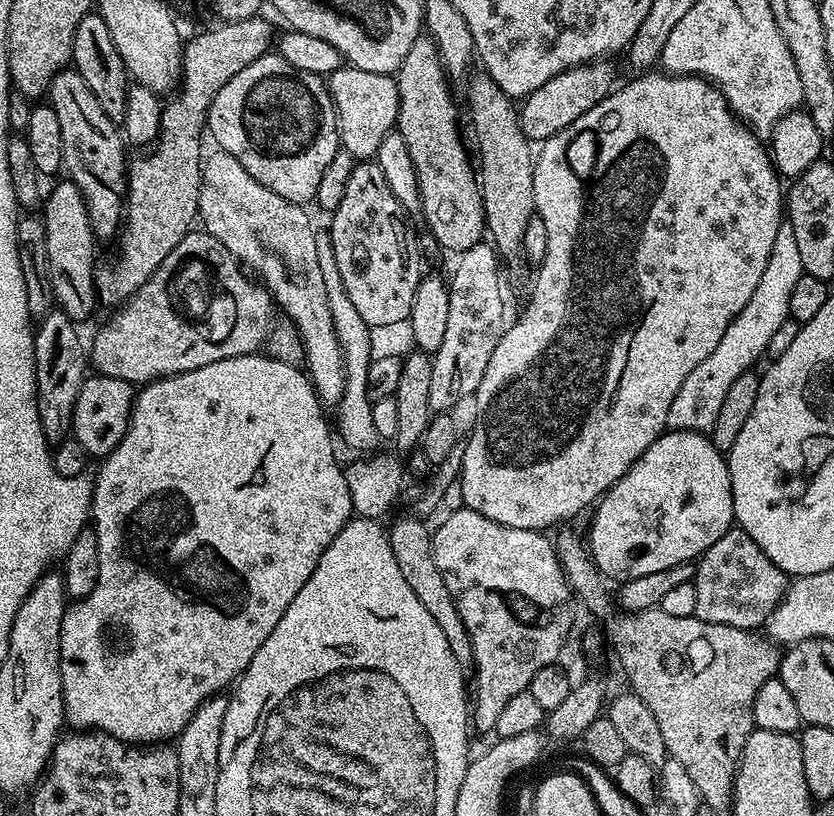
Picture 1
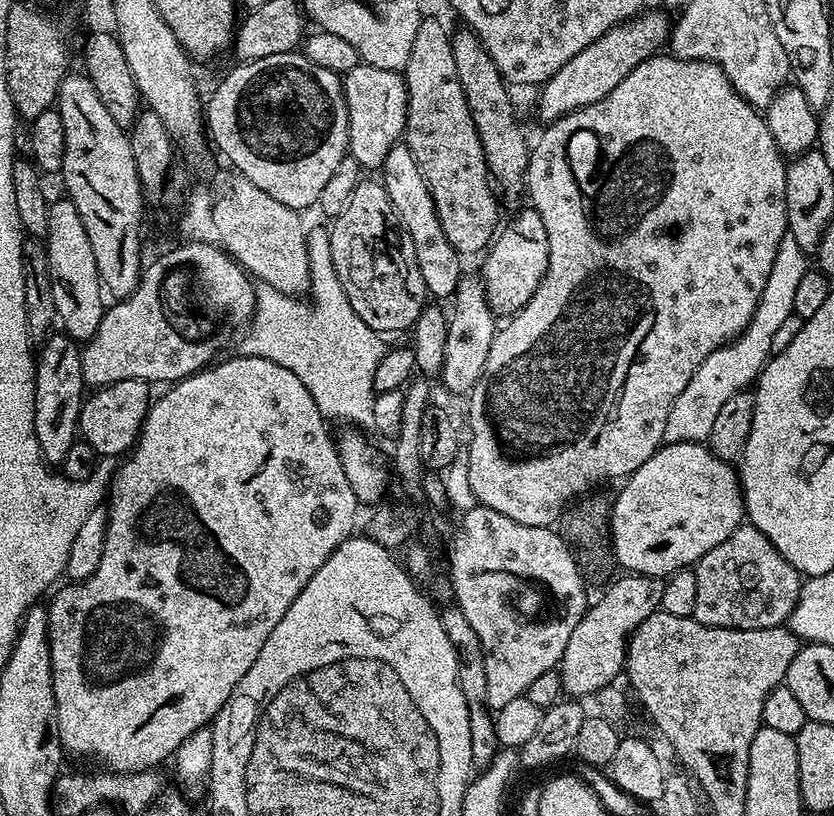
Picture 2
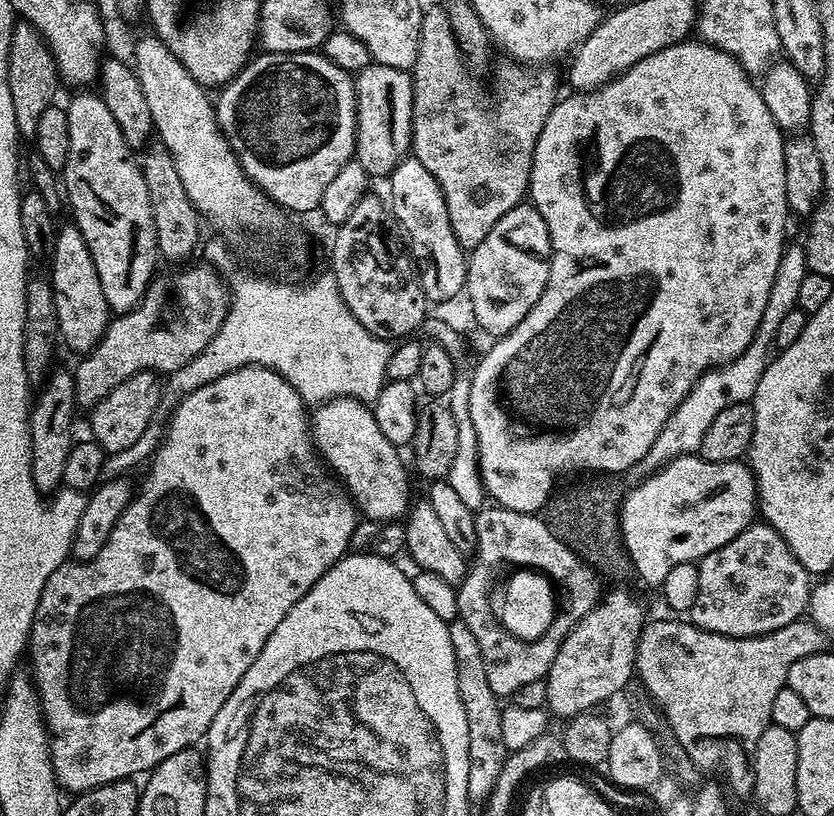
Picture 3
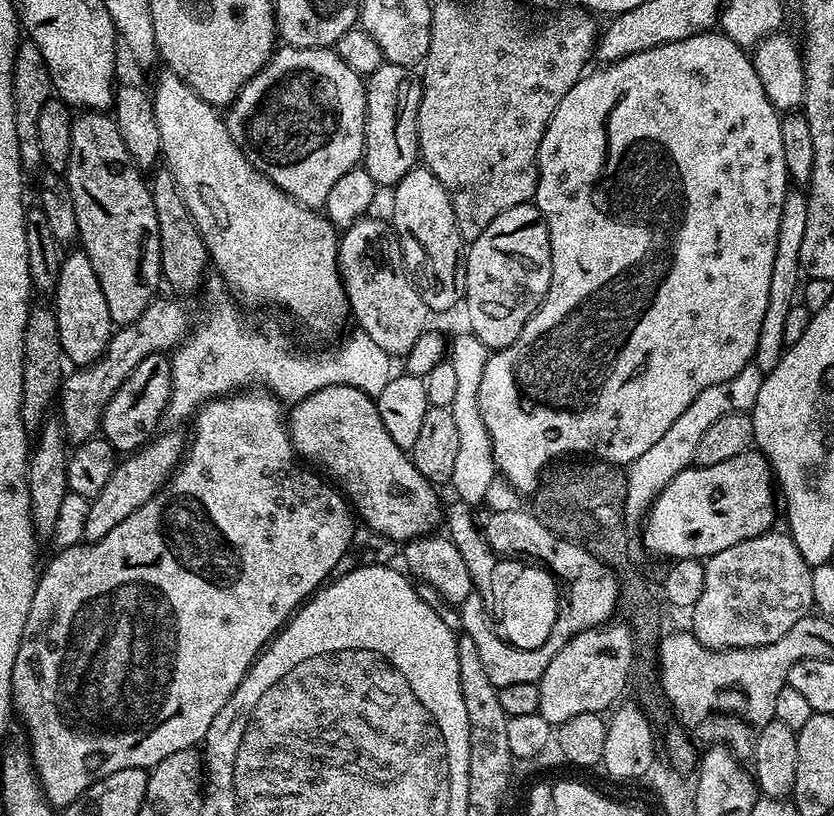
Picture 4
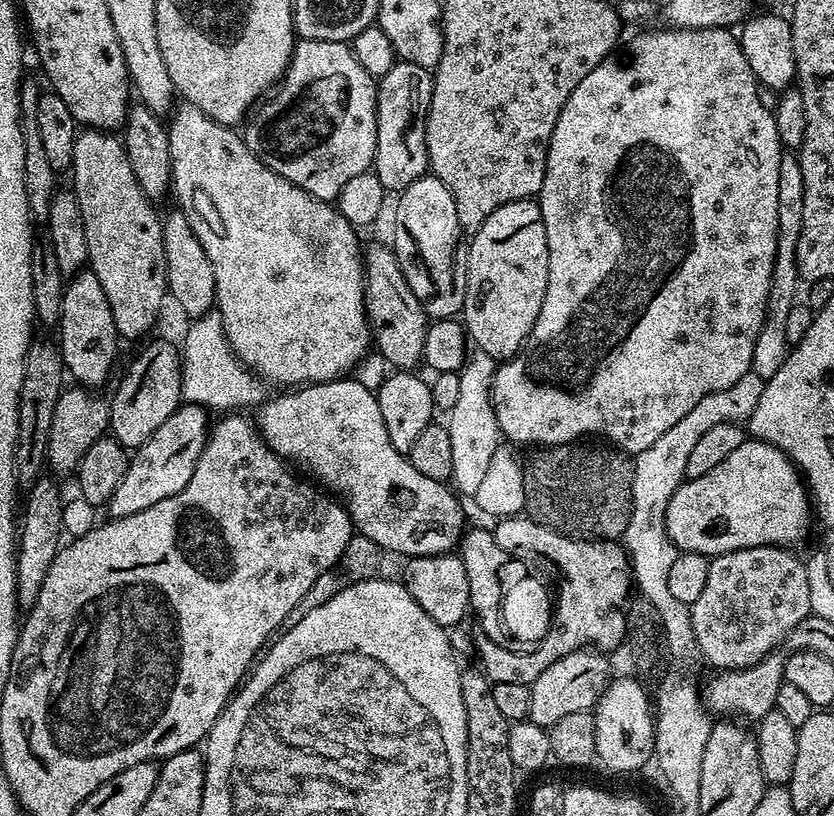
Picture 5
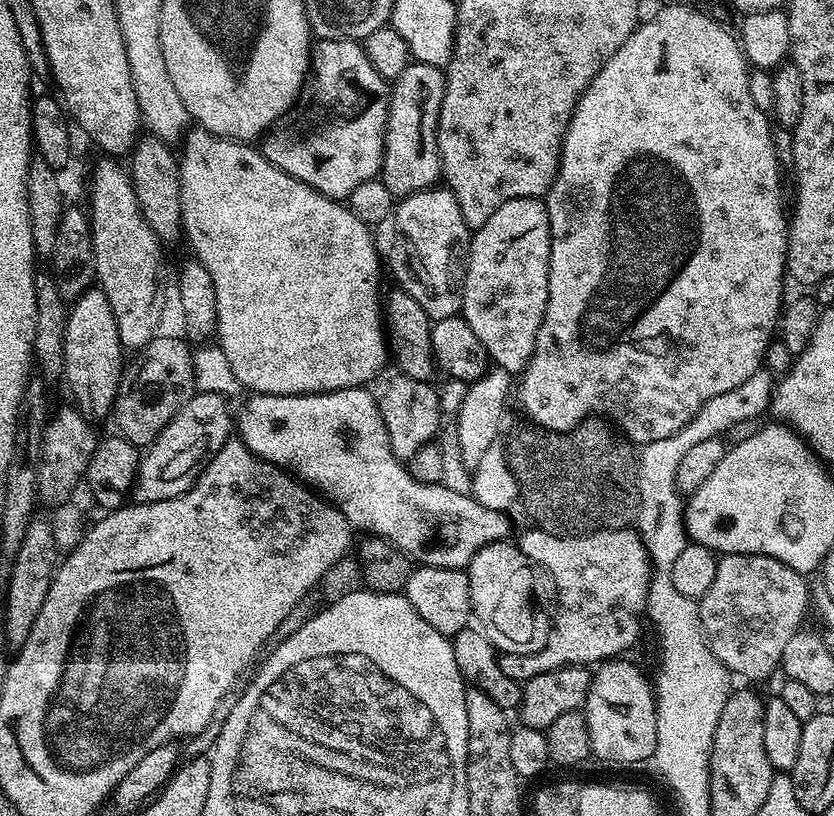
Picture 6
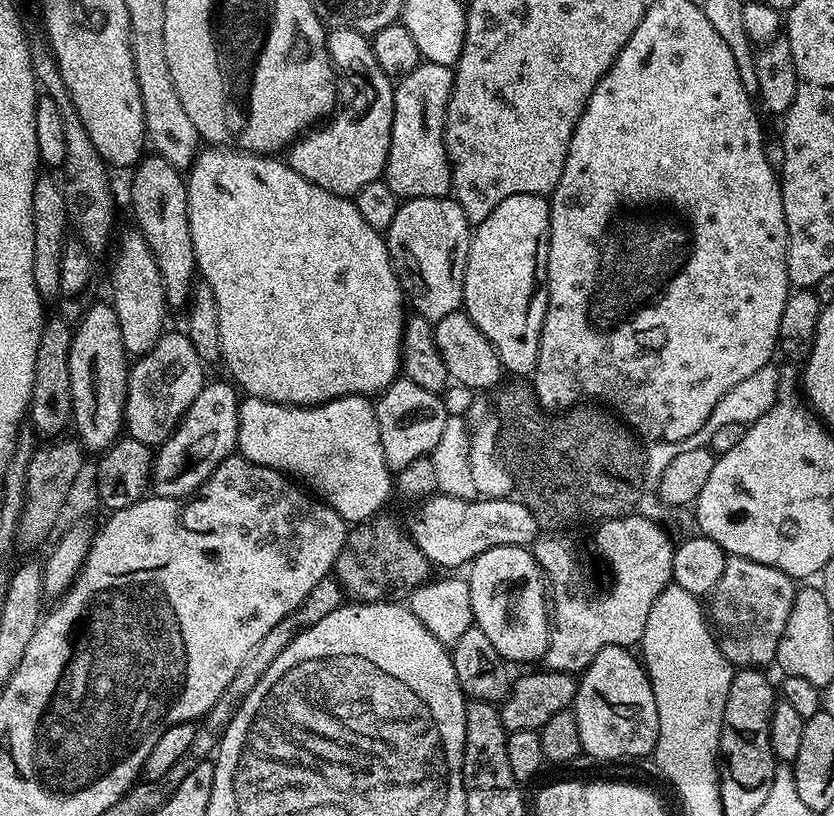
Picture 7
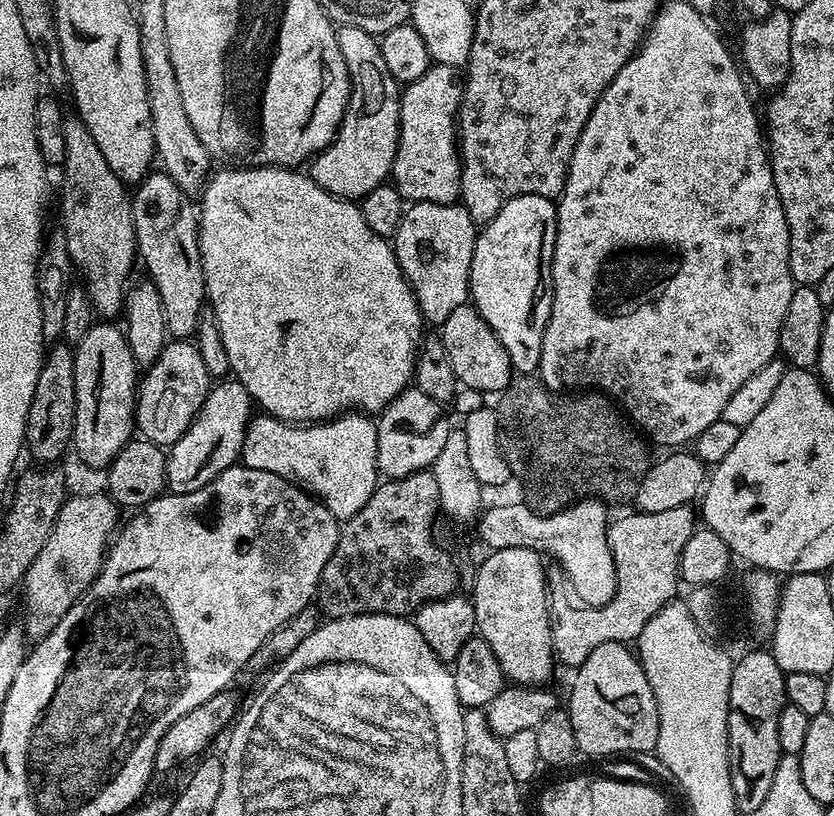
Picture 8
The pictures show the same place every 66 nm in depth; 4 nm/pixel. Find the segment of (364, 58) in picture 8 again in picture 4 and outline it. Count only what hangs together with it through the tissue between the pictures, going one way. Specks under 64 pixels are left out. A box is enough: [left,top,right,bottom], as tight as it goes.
[226,46,366,209]

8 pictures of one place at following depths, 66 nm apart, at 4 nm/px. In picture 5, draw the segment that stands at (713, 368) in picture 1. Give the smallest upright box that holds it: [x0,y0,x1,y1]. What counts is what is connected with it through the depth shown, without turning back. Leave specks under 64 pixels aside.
[622,371,765,649]

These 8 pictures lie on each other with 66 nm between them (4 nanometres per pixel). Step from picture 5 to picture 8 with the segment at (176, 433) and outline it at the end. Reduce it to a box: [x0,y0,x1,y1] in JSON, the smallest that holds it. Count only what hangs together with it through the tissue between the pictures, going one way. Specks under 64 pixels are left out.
[167,378,254,494]

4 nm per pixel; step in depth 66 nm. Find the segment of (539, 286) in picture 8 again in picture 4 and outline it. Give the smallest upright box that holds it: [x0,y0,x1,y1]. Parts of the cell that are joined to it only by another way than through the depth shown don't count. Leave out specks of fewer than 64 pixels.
[462,203,551,350]

